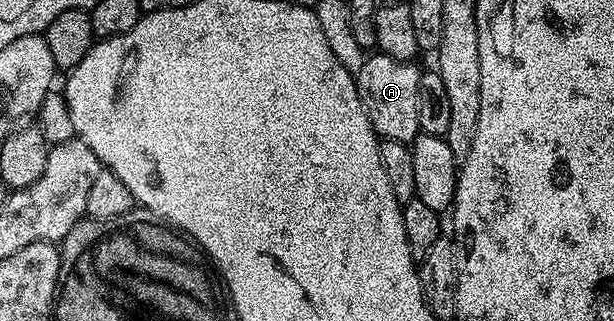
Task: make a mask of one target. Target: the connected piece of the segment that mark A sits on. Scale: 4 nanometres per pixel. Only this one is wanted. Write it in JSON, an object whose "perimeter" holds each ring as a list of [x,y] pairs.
{"perimeter":[[[377,51],[371,52],[363,60],[360,71],[356,74],[358,94],[379,138],[410,143],[418,136],[419,94],[423,70],[416,66],[414,61],[392,59]]]}

